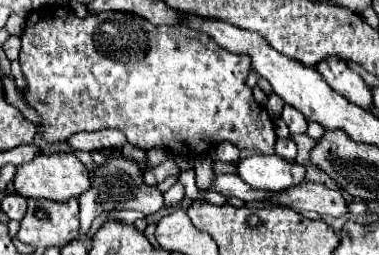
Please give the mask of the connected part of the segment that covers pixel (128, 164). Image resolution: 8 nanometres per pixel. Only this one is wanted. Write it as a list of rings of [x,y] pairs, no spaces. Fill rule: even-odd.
[[[122,155],[118,157],[106,157],[104,165],[96,165],[90,171],[90,191],[82,193],[78,197],[80,201],[80,233],[84,235],[94,217],[112,211],[112,209],[134,209],[140,211],[142,215],[154,215],[164,207],[164,193],[158,191],[156,185],[146,185],[142,169],[138,167],[136,161],[126,159]]]

